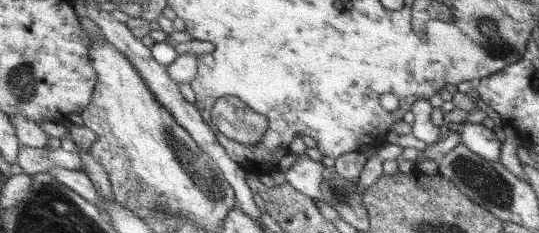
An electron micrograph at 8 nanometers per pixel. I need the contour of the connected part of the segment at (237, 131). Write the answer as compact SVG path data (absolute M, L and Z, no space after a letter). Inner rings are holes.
M221 97L211 107L211 125L229 141L239 143L243 147L253 147L261 141L263 133L267 131L267 117L263 117L261 113L255 113L251 107L247 107L243 101L235 97Z

